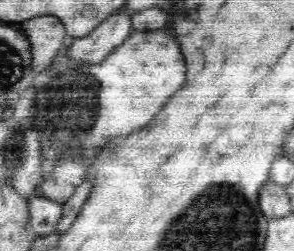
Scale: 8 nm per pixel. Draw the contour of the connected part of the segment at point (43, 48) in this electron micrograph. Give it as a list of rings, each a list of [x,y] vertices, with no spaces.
[[[37,16],[33,20],[20,22],[19,29],[29,38],[33,46],[33,71],[37,73],[63,48],[66,29],[63,21],[57,16]]]

